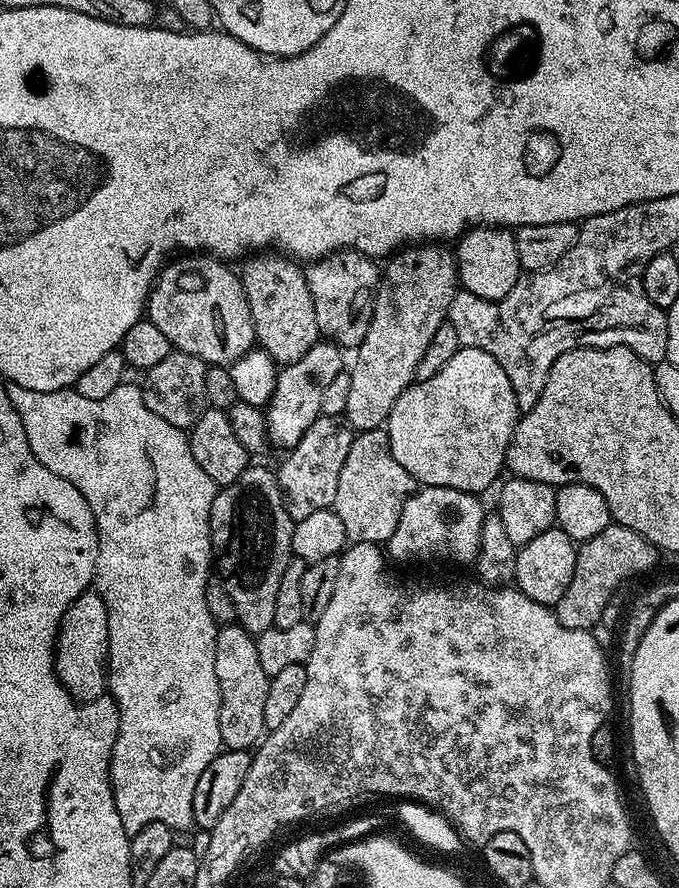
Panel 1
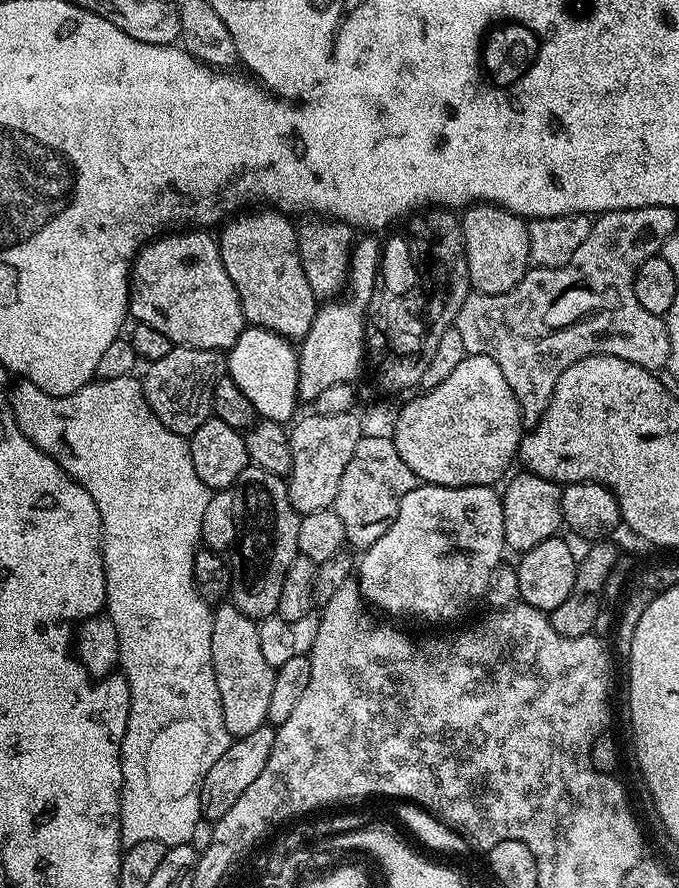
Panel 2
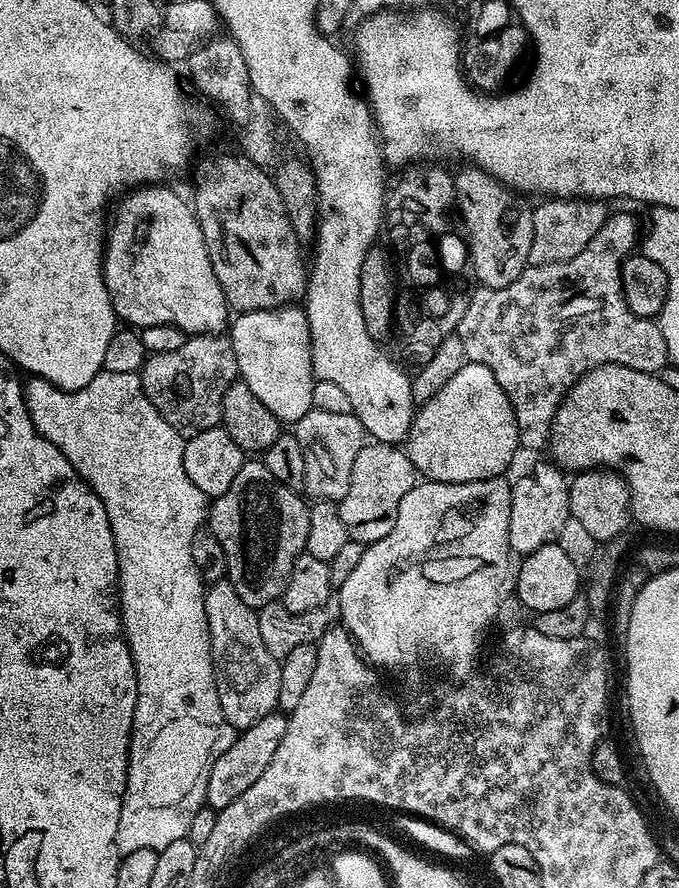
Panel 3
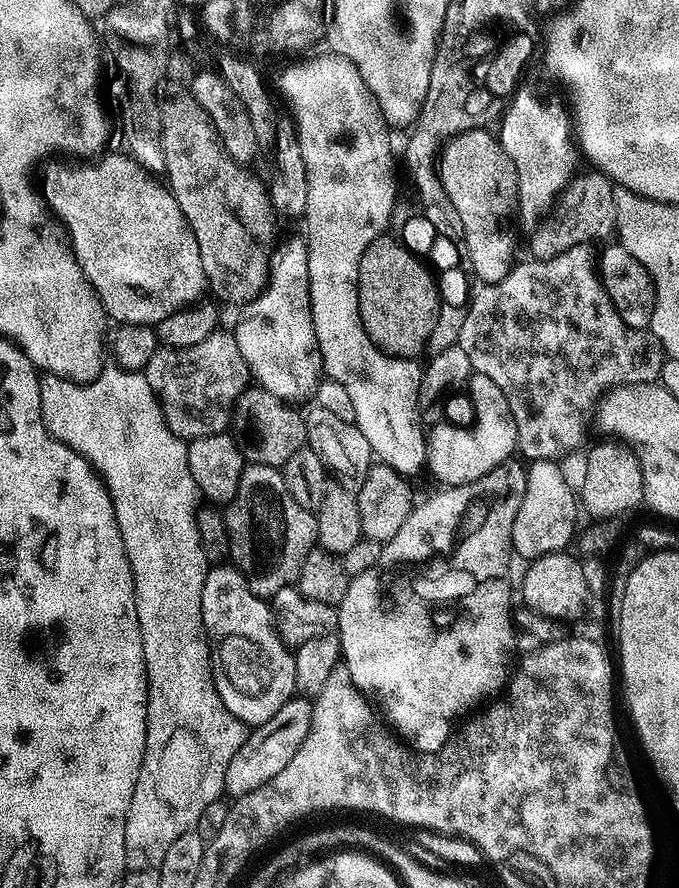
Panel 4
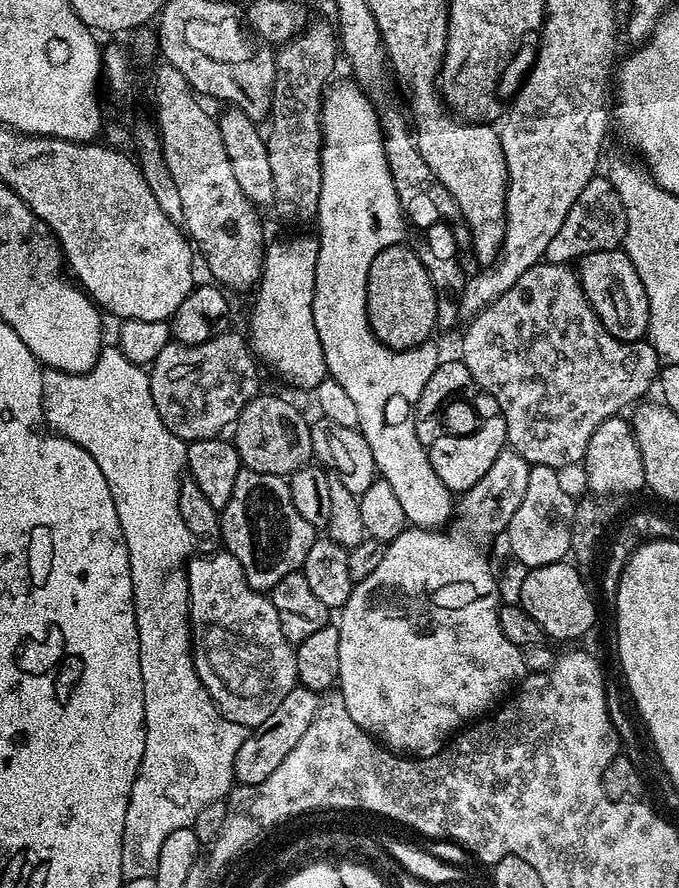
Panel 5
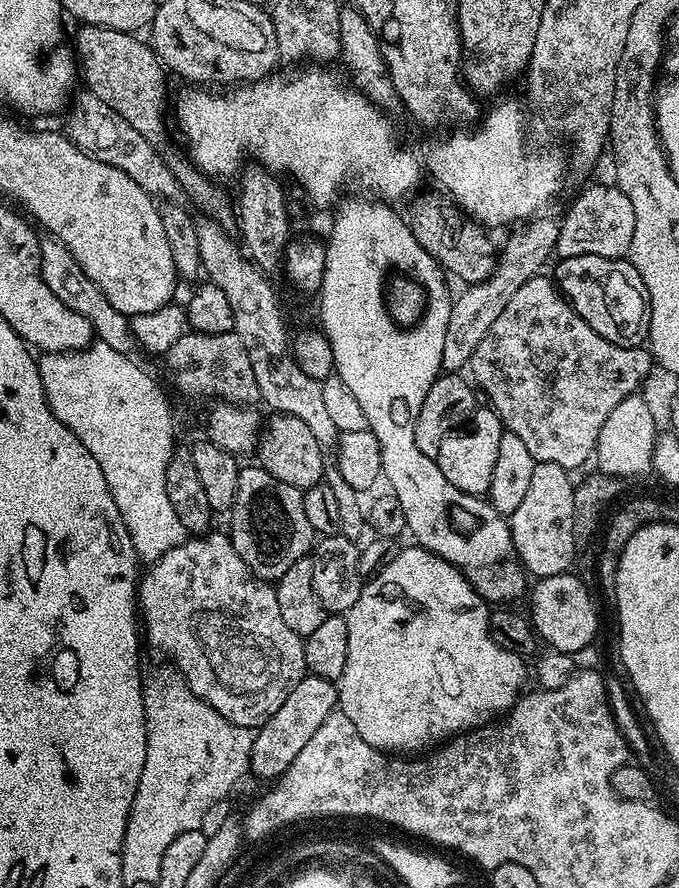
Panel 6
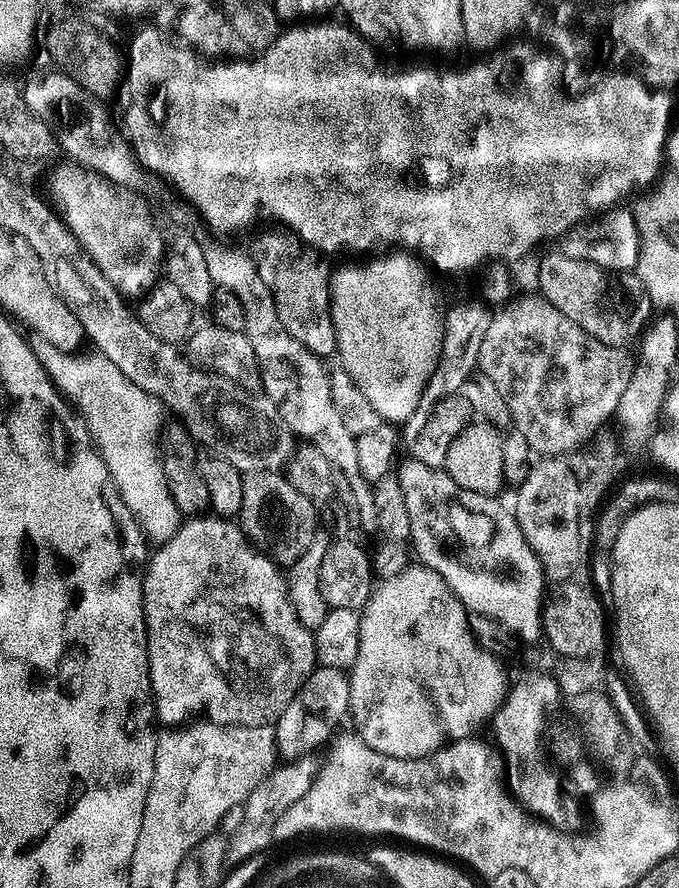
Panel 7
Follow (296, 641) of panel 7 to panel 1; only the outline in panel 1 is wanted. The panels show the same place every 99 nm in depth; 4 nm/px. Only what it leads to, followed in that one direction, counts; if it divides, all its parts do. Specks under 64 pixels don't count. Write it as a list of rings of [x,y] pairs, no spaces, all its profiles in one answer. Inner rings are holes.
[[[235,622],[223,625],[216,633],[214,674],[218,674],[218,730],[222,730],[223,747],[230,752],[255,749],[266,735],[265,707],[266,693],[270,690],[270,678],[266,670],[262,670],[255,639]]]

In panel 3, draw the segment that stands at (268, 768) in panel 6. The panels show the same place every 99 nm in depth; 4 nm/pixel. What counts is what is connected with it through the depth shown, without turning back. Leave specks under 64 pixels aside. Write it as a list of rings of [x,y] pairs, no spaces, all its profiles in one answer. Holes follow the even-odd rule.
[[[277,710],[266,714],[266,718],[254,722],[254,726],[243,729],[237,735],[230,750],[226,750],[226,754],[222,754],[222,758],[218,758],[218,762],[214,762],[210,770],[210,782],[206,786],[207,807],[219,810],[230,806],[230,802],[234,802],[238,794],[250,790],[250,786],[254,786],[254,782],[262,778],[262,770],[270,766],[270,758],[274,758],[278,746],[281,745],[282,738],[286,735],[287,725],[288,716]]]

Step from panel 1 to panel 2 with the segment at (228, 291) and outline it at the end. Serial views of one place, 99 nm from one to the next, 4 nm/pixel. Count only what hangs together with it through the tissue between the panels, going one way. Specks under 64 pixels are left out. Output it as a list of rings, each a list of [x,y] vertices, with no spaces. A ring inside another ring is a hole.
[[[172,230],[149,239],[132,261],[128,310],[136,324],[154,326],[154,330],[170,338],[173,346],[223,353],[238,342],[239,335],[246,327],[246,321],[242,314],[238,290],[234,290],[234,282],[230,282],[230,274],[226,274],[226,266],[222,266],[217,237],[208,232],[211,231]]]

